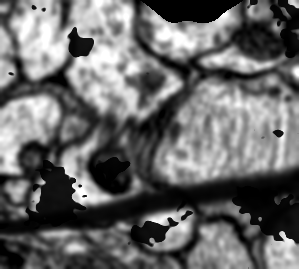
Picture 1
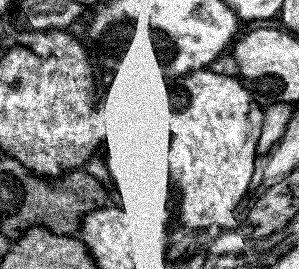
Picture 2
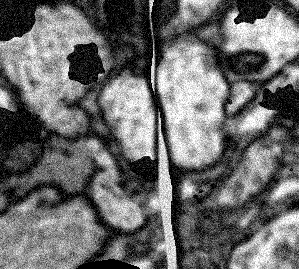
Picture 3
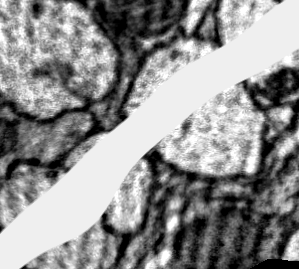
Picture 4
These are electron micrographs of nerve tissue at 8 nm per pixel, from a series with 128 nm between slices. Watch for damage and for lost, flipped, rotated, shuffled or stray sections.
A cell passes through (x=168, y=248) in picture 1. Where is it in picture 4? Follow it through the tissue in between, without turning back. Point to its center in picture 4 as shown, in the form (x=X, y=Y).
(x=125, y=190)

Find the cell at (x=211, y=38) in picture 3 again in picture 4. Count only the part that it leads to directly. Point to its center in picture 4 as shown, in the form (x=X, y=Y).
(x=207, y=28)

